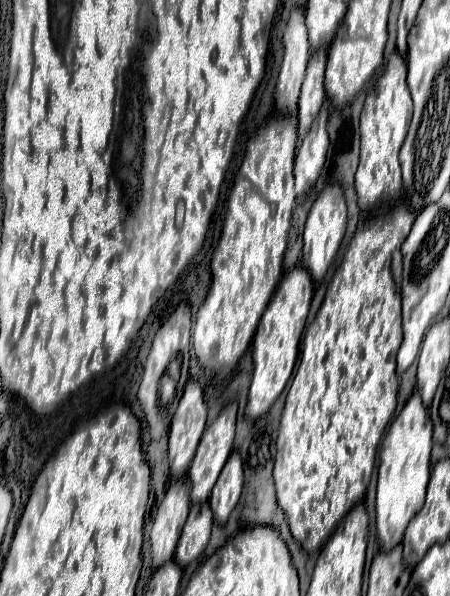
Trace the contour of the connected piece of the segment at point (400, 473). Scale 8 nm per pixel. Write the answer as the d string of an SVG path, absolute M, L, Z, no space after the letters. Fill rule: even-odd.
M416 389L408 399L406 407L402 409L402 413L390 425L390 431L386 433L384 443L380 447L376 527L378 527L378 541L386 551L400 545L408 521L424 505L426 485L430 479L430 449L432 449L432 431L426 431L426 427L430 427L430 417Z

